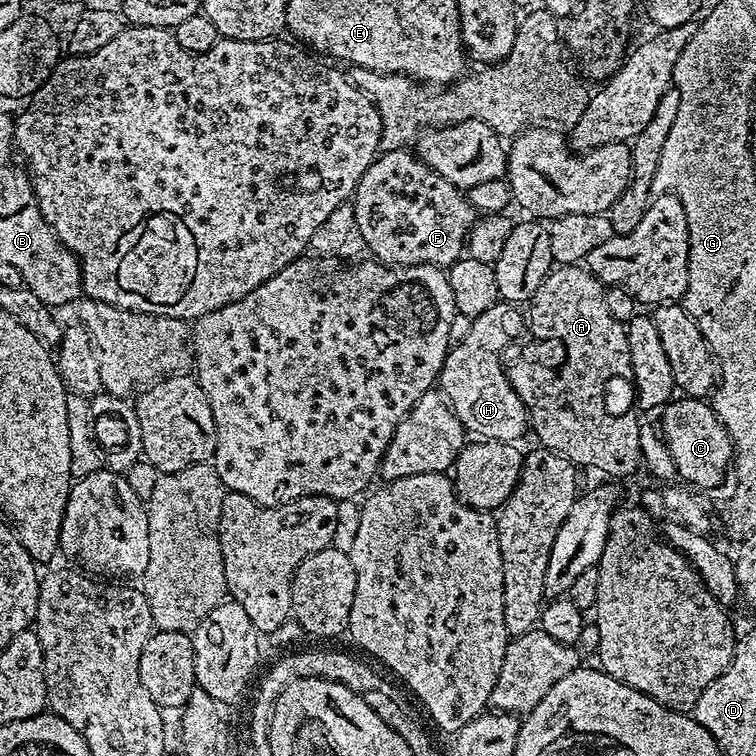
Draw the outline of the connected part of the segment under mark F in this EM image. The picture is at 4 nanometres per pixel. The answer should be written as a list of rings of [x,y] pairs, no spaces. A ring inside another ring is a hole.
[[[408,150],[377,155],[366,174],[362,174],[350,203],[356,219],[355,235],[364,239],[365,246],[376,255],[373,257],[385,266],[431,264],[441,270],[451,268],[465,255],[468,231],[478,219],[476,209],[468,204],[468,199],[461,189],[446,182],[446,178],[426,167],[419,156]]]

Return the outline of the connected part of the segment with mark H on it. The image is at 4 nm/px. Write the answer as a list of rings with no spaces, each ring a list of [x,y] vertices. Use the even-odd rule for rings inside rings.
[[[497,302],[490,306],[488,314],[478,314],[471,317],[472,325],[467,331],[466,338],[458,346],[449,348],[448,356],[438,377],[438,388],[445,400],[447,400],[452,412],[460,420],[465,433],[474,435],[484,442],[495,442],[497,444],[512,444],[525,431],[530,428],[529,409],[514,390],[511,389],[511,379],[502,363],[502,357],[507,353],[511,342],[514,340],[517,328],[525,323],[525,313],[515,304]]]

